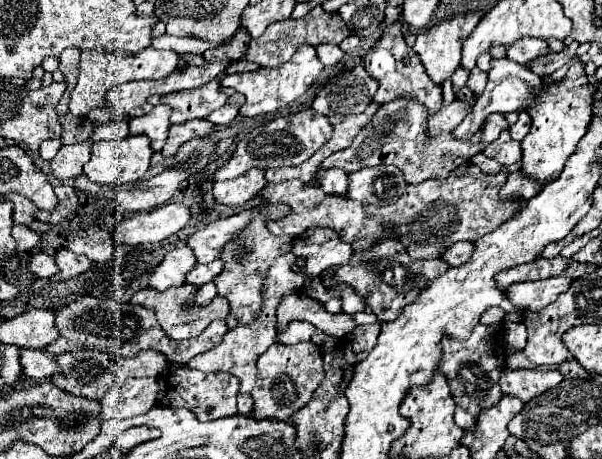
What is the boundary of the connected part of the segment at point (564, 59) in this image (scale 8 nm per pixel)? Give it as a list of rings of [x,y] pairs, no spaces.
[[[571,42],[569,46],[563,48],[563,52],[559,52],[559,54],[549,52],[549,54],[543,56],[539,62],[531,62],[529,68],[531,68],[535,74],[539,74],[539,76],[549,78],[555,70],[559,70],[559,68],[563,68],[563,66],[569,64],[569,60],[575,56],[575,50],[577,50],[577,48],[579,48],[579,42]]]

